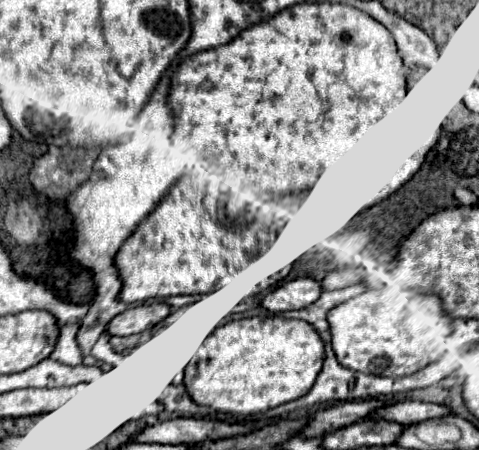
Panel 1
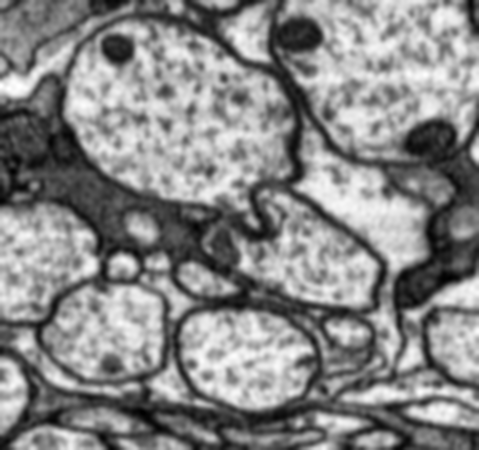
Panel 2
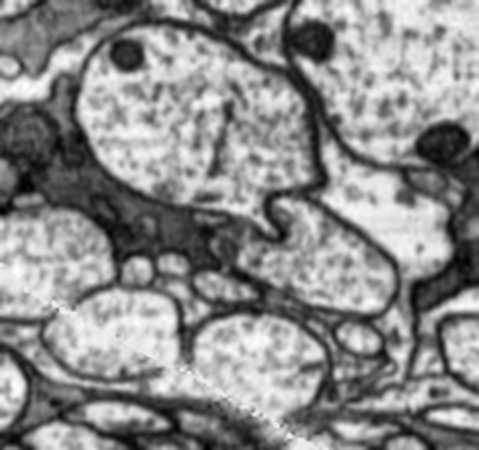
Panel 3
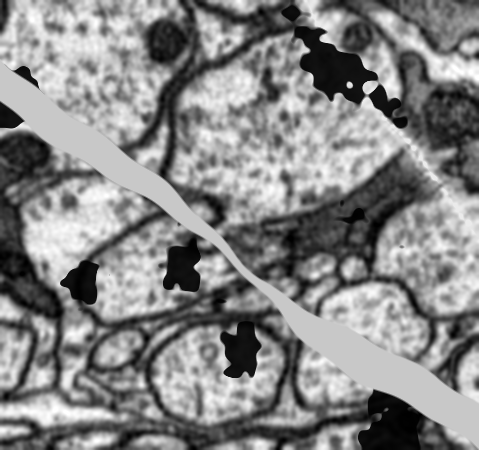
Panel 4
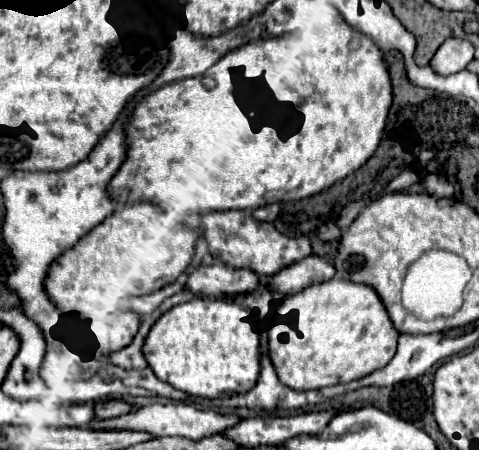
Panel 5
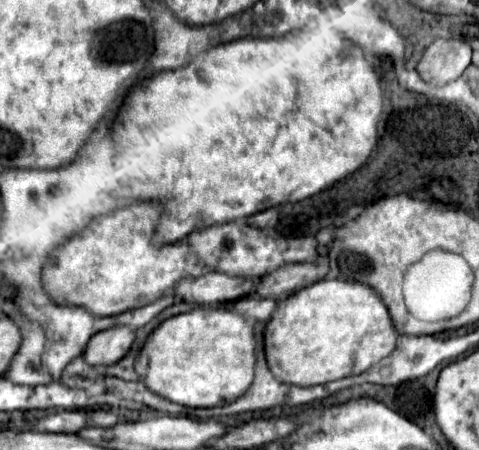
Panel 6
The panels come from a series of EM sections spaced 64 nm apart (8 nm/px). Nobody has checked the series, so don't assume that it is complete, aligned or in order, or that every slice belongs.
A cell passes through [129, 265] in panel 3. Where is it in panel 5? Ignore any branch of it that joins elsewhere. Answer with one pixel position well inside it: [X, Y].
[316, 269]

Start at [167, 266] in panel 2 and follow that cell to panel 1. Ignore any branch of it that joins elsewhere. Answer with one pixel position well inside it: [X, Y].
[340, 279]

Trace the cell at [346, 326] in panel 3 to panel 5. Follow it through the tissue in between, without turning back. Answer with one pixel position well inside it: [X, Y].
[112, 334]

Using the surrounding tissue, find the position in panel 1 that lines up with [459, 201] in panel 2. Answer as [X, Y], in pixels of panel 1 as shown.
[24, 194]

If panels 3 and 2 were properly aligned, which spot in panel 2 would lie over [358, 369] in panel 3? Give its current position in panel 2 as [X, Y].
[351, 365]

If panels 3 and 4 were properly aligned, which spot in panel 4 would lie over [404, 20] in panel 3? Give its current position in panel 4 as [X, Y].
[91, 18]

